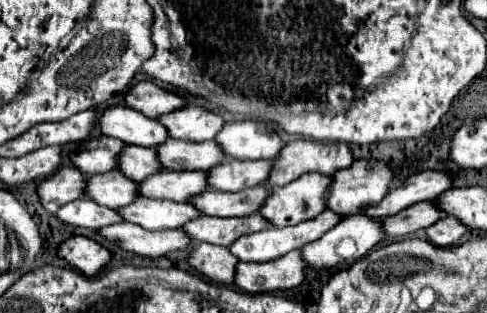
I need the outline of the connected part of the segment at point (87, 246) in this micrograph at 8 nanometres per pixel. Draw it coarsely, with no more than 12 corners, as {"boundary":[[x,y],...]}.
{"boundary":[[84,236],[68,238],[58,254],[86,276],[96,276],[112,252]]}

